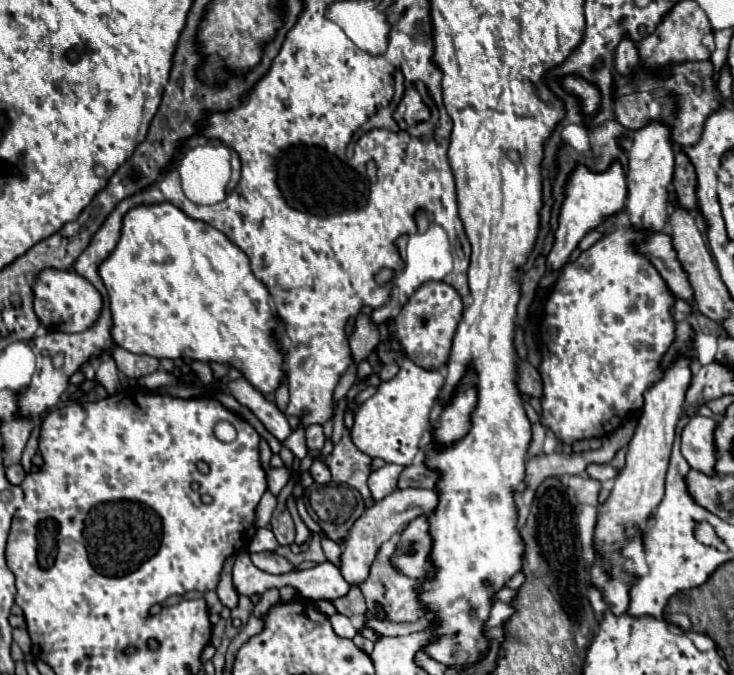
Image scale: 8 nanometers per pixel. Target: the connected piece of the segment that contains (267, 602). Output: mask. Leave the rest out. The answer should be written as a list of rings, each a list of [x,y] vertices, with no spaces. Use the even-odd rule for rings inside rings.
[[[270,589],[262,594],[260,601],[255,605],[253,614],[262,619],[268,610],[280,601],[279,591],[277,589]]]

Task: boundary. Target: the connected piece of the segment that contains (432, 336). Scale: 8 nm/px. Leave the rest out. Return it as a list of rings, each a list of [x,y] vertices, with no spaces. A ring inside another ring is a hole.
[[[426,282],[422,284],[402,306],[400,314],[390,322],[388,326],[388,338],[400,350],[416,364],[422,366],[424,370],[438,370],[446,364],[450,346],[452,346],[452,336],[462,320],[462,298],[460,294],[446,282]]]

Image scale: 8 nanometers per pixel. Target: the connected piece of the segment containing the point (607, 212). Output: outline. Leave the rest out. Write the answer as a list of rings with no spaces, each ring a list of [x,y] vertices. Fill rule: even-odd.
[[[614,162],[604,174],[592,174],[586,166],[578,166],[572,172],[570,182],[566,184],[566,200],[560,210],[560,226],[556,232],[552,252],[548,256],[548,266],[552,270],[562,270],[572,250],[582,240],[582,236],[592,228],[596,228],[602,220],[612,216],[614,212],[622,210],[624,204],[626,204],[626,176],[620,162]]]

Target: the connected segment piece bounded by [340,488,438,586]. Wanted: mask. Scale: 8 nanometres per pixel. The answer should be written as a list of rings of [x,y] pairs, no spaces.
[[[406,488],[406,490],[396,490],[392,494],[388,494],[384,500],[374,502],[374,506],[370,506],[350,528],[350,536],[346,540],[346,548],[342,554],[342,566],[340,572],[342,576],[352,584],[358,586],[360,582],[366,580],[368,570],[372,566],[372,560],[378,552],[378,548],[390,540],[394,534],[402,532],[402,528],[414,520],[416,516],[428,514],[436,508],[438,504],[438,492],[436,490],[420,490],[420,488]]]

